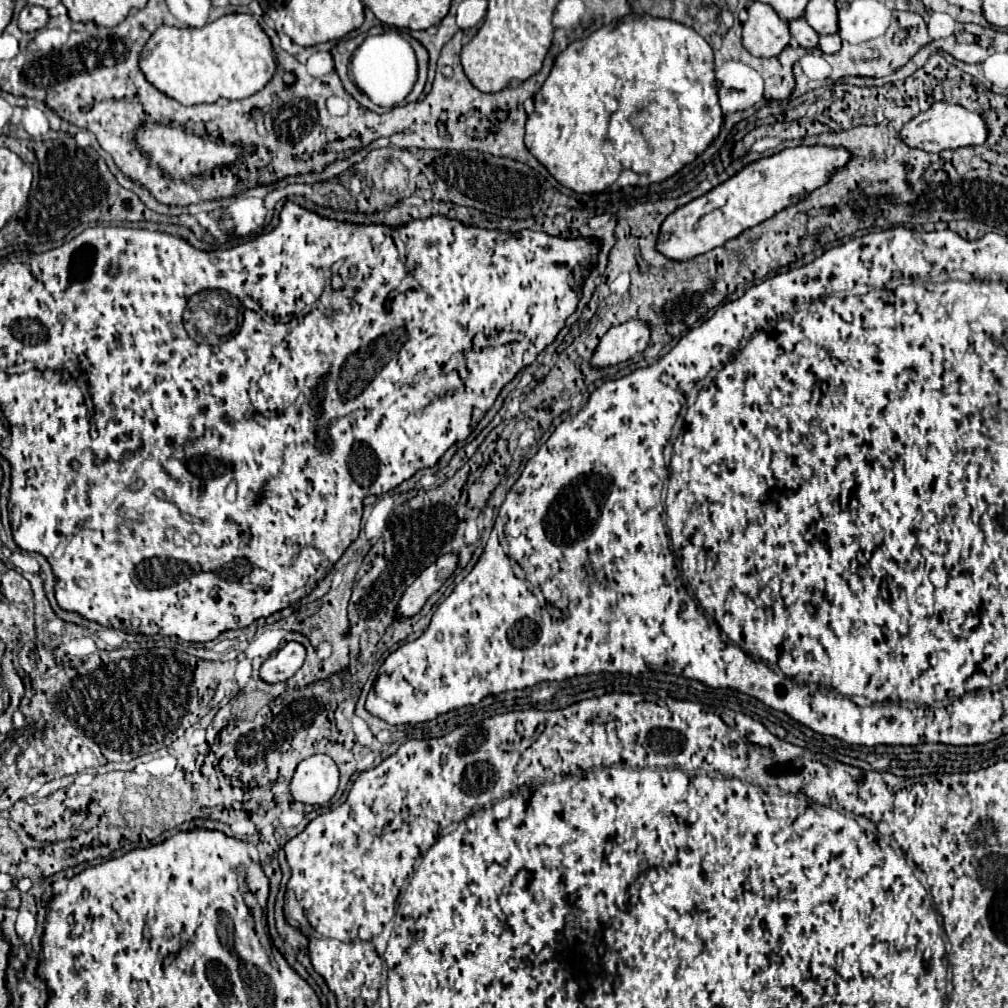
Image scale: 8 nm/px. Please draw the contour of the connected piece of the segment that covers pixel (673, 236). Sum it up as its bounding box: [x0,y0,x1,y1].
[657,146,851,262]

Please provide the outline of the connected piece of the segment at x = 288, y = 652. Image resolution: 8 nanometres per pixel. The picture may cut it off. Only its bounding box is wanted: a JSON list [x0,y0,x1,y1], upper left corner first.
[261,642,305,682]

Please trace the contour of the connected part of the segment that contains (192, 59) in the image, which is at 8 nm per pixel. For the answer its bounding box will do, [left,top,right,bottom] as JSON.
[139,12,277,106]

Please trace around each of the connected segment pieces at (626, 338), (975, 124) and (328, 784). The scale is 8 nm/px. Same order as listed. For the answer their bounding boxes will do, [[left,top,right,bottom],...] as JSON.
[[589,320,649,368],[899,102,987,152],[291,754,337,806]]

